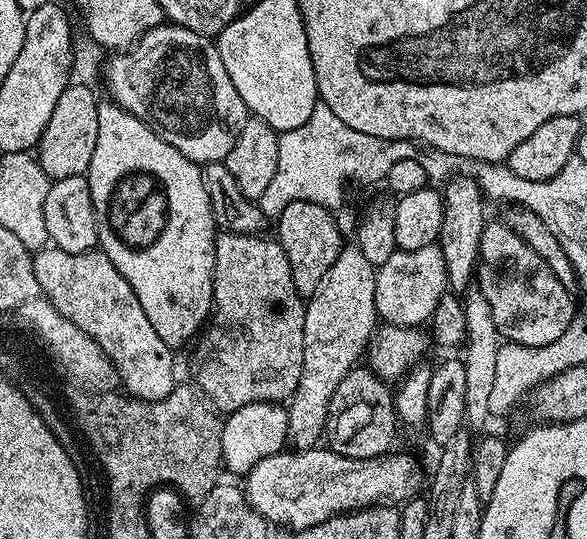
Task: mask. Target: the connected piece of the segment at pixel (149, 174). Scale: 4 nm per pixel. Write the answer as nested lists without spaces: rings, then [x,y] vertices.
[[[101,103],[98,104],[97,110],[99,111],[99,139],[95,139],[95,155],[91,155],[87,176],[91,203],[95,207],[97,244],[100,252],[105,253],[107,259],[111,259],[111,263],[115,263],[119,275],[123,275],[123,279],[127,279],[127,283],[131,283],[131,287],[143,307],[143,312],[147,315],[147,320],[151,323],[151,327],[155,327],[155,332],[159,334],[159,339],[163,339],[163,343],[167,343],[170,347],[178,347],[177,345],[183,344],[184,341],[191,340],[190,342],[192,342],[202,332],[203,326],[211,317],[213,268],[215,267],[215,247],[219,232],[218,224],[213,220],[213,208],[209,202],[207,187],[204,179],[201,178],[202,166],[198,165],[196,161],[187,159],[179,151],[175,151],[175,147],[171,147],[171,143],[159,139],[159,135],[155,135],[155,131],[148,129],[142,121],[135,119],[135,115],[131,115],[126,109],[121,109],[112,103],[106,103],[106,105]]]

